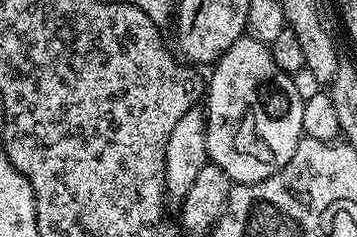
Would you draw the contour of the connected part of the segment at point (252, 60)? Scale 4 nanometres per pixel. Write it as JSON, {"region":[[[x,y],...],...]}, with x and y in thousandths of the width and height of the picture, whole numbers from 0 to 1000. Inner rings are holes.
{"region":[[[692,148],[655,177],[602,257],[588,300],[594,325],[588,308],[577,342],[577,620],[585,684],[622,705],[639,751],[667,781],[709,781],[734,755],[756,755],[756,738],[790,722],[790,705],[812,688],[840,582],[852,574],[846,502],[857,430],[835,401],[821,312],[768,266],[762,211],[742,177]]]}

